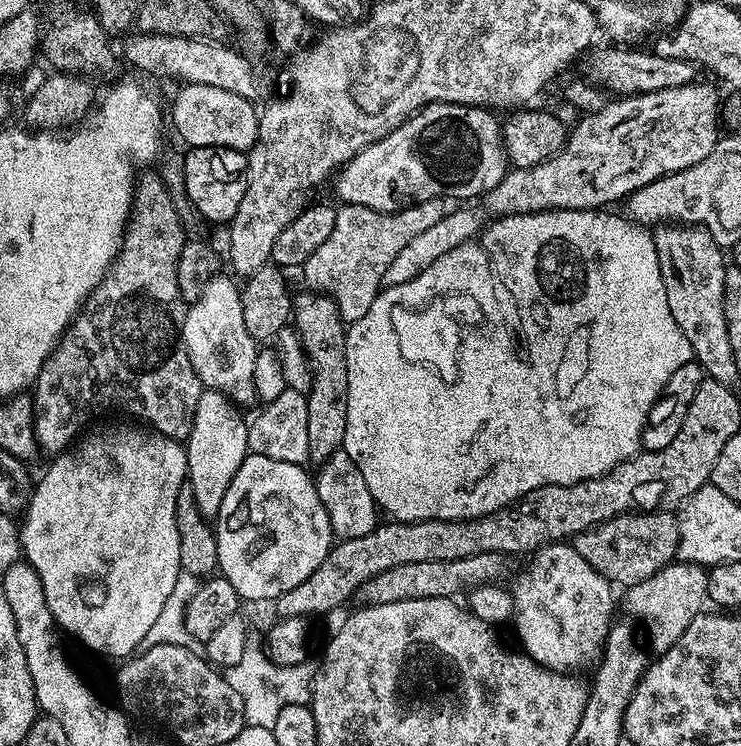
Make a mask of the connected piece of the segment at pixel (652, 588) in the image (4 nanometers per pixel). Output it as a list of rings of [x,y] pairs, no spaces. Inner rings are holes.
[[[673,562],[662,570],[655,572],[637,584],[627,585],[624,596],[624,608],[633,621],[644,623],[643,631],[648,631],[647,639],[653,653],[663,654],[686,634],[686,626],[694,622],[696,616],[701,615],[703,604],[708,600],[708,573],[699,564],[687,562]],[[652,639],[652,644],[651,640]],[[653,648],[653,649],[652,649]]]

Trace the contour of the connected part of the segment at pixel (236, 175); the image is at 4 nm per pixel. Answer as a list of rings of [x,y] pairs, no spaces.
[[[188,148],[184,156],[184,181],[195,215],[212,224],[227,225],[238,211],[247,188],[248,157],[229,148]]]

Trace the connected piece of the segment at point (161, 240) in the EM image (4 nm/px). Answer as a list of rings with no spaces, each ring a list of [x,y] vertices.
[[[155,171],[148,172],[145,176],[143,173],[138,180],[136,195],[132,197],[132,214],[128,217],[128,226],[124,229],[124,242],[120,245],[120,253],[116,255],[116,261],[112,263],[108,273],[104,275],[104,280],[84,301],[84,307],[72,319],[72,324],[65,330],[64,336],[60,339],[59,344],[56,345],[56,349],[46,358],[42,370],[36,376],[32,421],[34,422],[36,447],[41,453],[52,452],[51,454],[59,454],[65,451],[89,427],[87,424],[95,416],[102,415],[103,412],[125,412],[128,415],[125,417],[147,422],[155,431],[161,432],[164,436],[169,436],[181,442],[187,441],[188,436],[191,434],[191,427],[194,426],[195,410],[198,407],[202,385],[194,366],[190,366],[188,352],[183,346],[178,346],[181,343],[180,331],[184,325],[184,313],[186,311],[184,299],[178,290],[178,258],[182,254],[186,243],[183,223],[185,224],[185,221],[182,219],[180,211],[174,206],[163,180],[160,179]]]

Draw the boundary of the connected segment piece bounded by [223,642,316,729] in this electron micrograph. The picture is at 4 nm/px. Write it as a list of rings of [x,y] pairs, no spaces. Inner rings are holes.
[[[250,642],[242,659],[223,673],[231,689],[242,698],[245,707],[245,725],[249,728],[271,728],[278,718],[278,710],[287,704],[302,704],[311,697],[312,680],[316,676],[316,664],[305,662],[298,666],[280,668],[268,657],[259,643]]]

